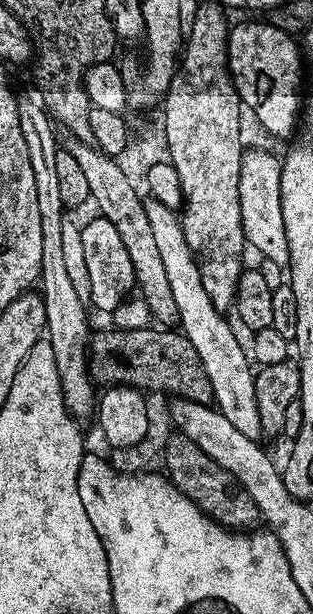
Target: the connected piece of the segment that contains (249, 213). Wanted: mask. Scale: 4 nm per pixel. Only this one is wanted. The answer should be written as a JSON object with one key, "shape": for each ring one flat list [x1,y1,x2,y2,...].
{"shape":[[246,149,241,155,239,172,239,200,246,243,258,250,261,258,285,264,289,261,287,232,283,228,281,207,281,158,269,150]]}

